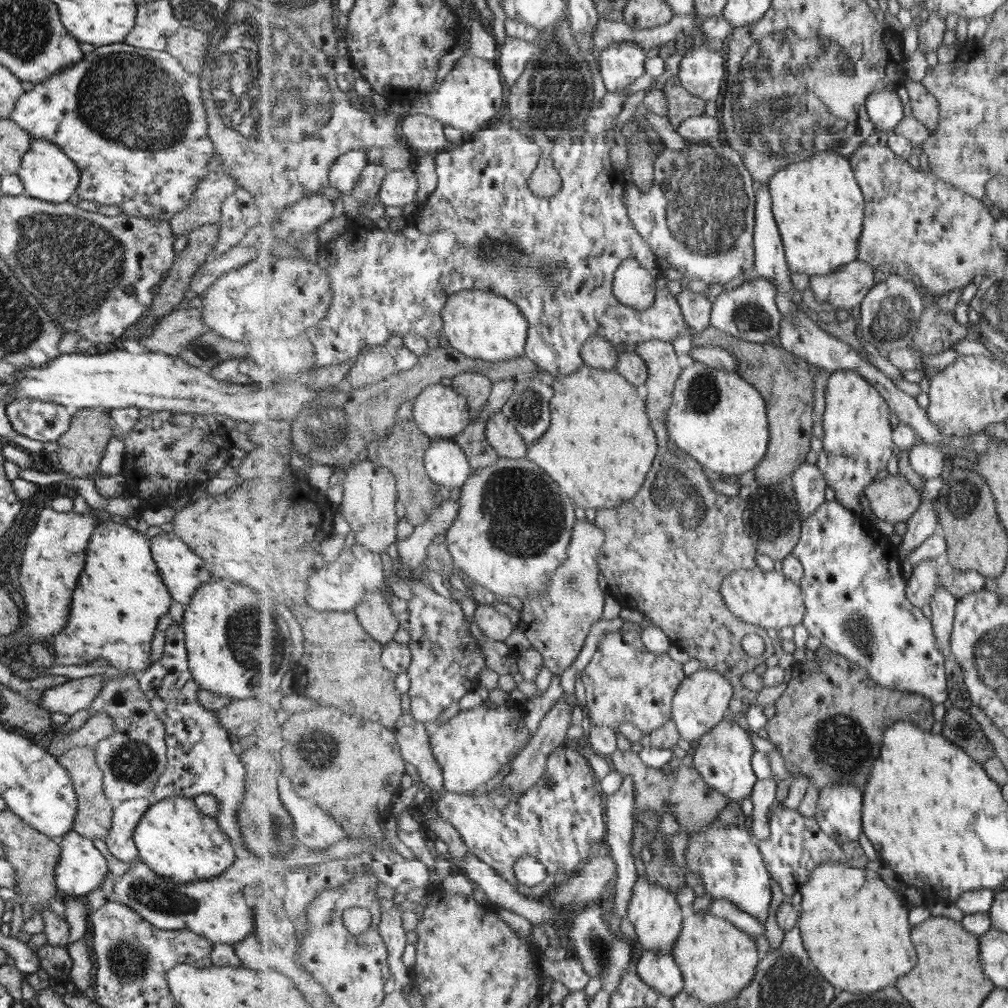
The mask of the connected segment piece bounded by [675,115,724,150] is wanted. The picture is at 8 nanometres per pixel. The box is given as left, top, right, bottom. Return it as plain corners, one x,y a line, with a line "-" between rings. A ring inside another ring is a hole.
697,116
689,118
688,120
685,120
685,122
681,123
681,126
677,128
675,131
688,145
687,148
683,148
681,150
688,150
689,145
698,145
698,146
706,146
701,145
701,142
703,140
709,140
709,138
715,138
716,137
724,137
723,130
722,130
722,124
719,121
719,118
710,118
709,116

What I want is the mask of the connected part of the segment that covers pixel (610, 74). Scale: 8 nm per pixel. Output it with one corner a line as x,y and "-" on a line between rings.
636,42
609,44
598,57
607,92
619,93
645,74
646,50

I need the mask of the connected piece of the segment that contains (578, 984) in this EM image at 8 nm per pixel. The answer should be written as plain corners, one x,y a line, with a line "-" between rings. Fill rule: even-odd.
541,953
544,972
557,981
563,982
569,990
586,990
591,979
590,974
584,969
578,957
569,957
560,961
547,961
545,954

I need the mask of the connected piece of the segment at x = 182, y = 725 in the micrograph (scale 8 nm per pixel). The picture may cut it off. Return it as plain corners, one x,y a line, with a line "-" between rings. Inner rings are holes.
173,623
164,633
163,653
136,678
139,690
147,697
166,733
166,767
153,787
151,803
170,796
190,799
197,795
213,796
218,802
216,823
226,832
236,856
246,856
234,817
244,795
244,768
235,753
238,743
219,726
214,712
205,710
195,699
198,686
189,672
181,626

